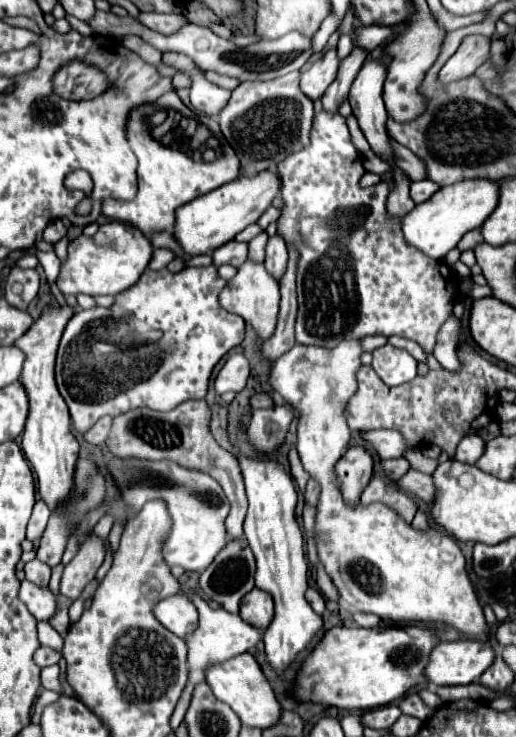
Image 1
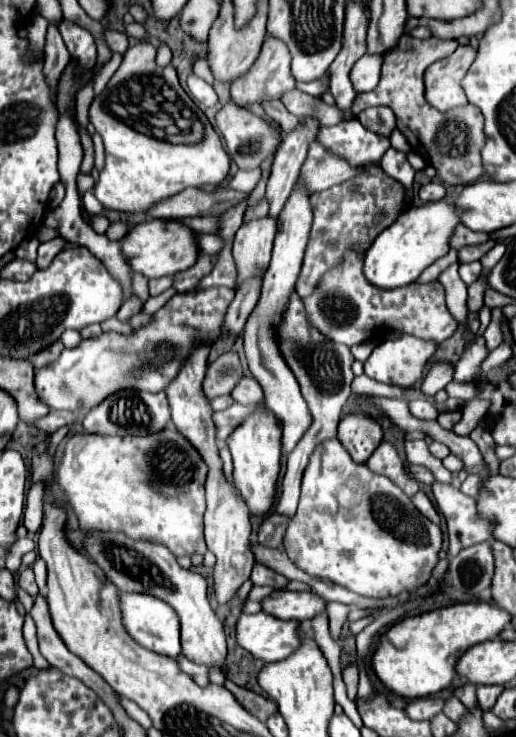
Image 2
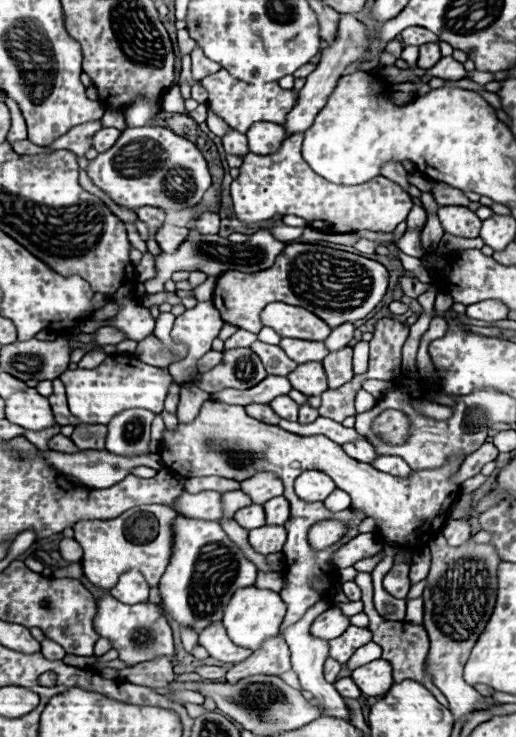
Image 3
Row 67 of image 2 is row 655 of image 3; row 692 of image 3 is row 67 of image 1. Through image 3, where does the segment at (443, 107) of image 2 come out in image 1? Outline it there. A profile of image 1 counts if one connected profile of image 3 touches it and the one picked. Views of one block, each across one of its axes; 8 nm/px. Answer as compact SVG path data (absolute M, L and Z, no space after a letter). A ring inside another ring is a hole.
M472 34L466 36L456 50L456 54L444 64L440 70L440 80L446 84L452 80L462 80L466 76L472 76L486 60L490 60L490 38Z

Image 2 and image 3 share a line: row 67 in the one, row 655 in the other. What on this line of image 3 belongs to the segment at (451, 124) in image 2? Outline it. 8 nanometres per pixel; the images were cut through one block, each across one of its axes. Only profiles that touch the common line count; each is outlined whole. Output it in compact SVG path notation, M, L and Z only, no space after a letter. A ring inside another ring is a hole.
M358 572L358 576L354 578L354 582L360 586L362 590L362 602L364 602L364 614L368 614L370 618L370 630L374 634L374 642L382 646L382 658L390 660L392 668L394 668L394 682L402 682L402 680L416 680L424 686L434 686L432 678L426 672L426 658L428 658L428 650L430 650L430 642L428 642L428 634L424 630L424 626L418 624L408 624L408 622L388 622L382 616L378 616L378 612L374 610L374 602L372 602L372 578L368 572Z

